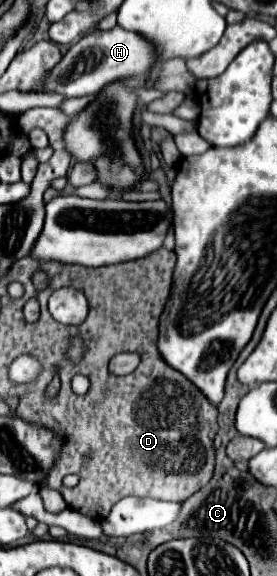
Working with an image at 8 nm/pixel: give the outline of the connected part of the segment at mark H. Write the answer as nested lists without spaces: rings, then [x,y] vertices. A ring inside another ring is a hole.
[[[118,25],[108,31],[96,29],[94,33],[72,45],[58,67],[48,73],[44,91],[62,93],[66,97],[84,97],[102,91],[102,87],[106,87],[106,83],[114,83],[114,79],[132,79],[138,75],[146,75],[152,65],[154,47],[150,47],[148,39],[142,39],[134,31],[126,31]]]

